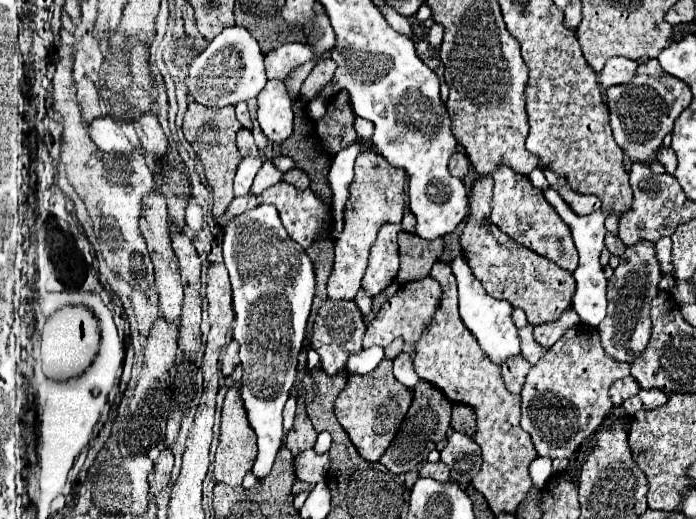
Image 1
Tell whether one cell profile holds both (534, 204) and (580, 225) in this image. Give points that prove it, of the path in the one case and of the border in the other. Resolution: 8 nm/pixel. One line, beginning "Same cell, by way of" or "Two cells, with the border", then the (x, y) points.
Two cells, with the border (543, 192), (545, 199), (556, 210), (558, 216), (570, 227), (572, 238), (579, 254), (579, 264), (573, 273)

